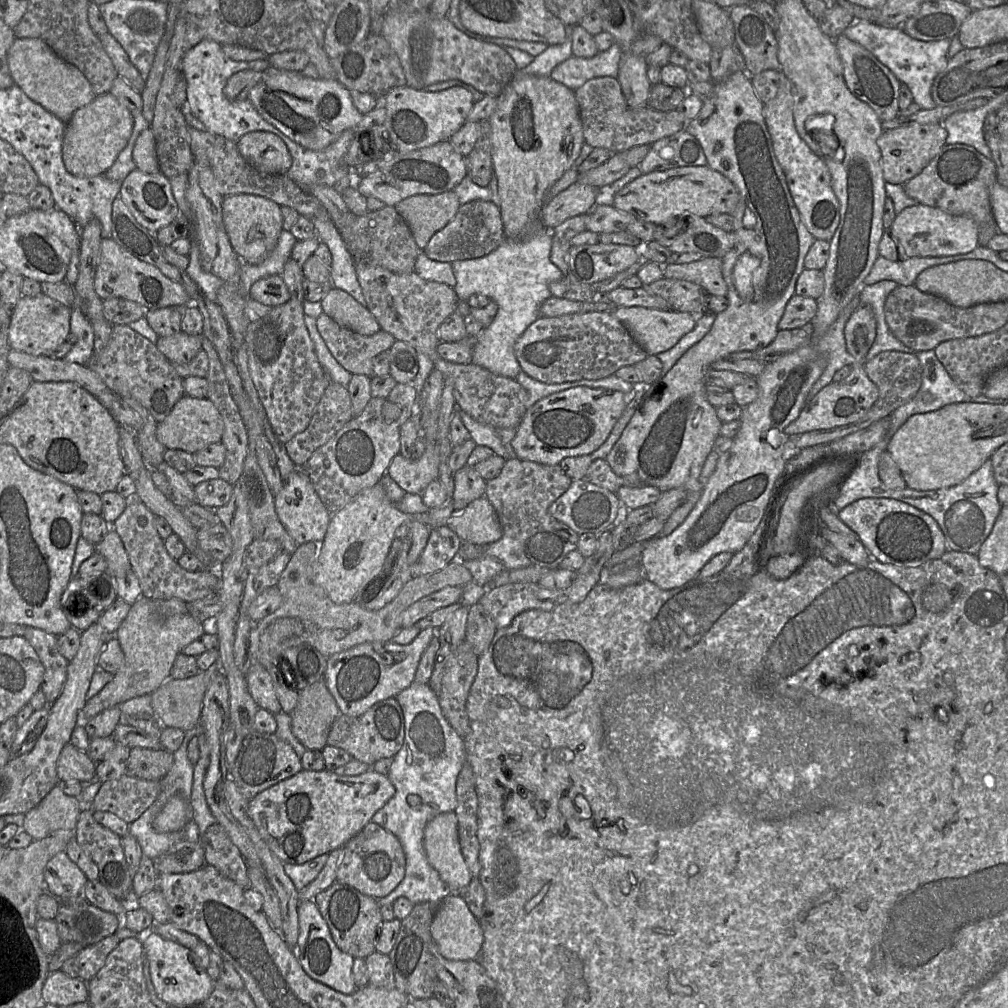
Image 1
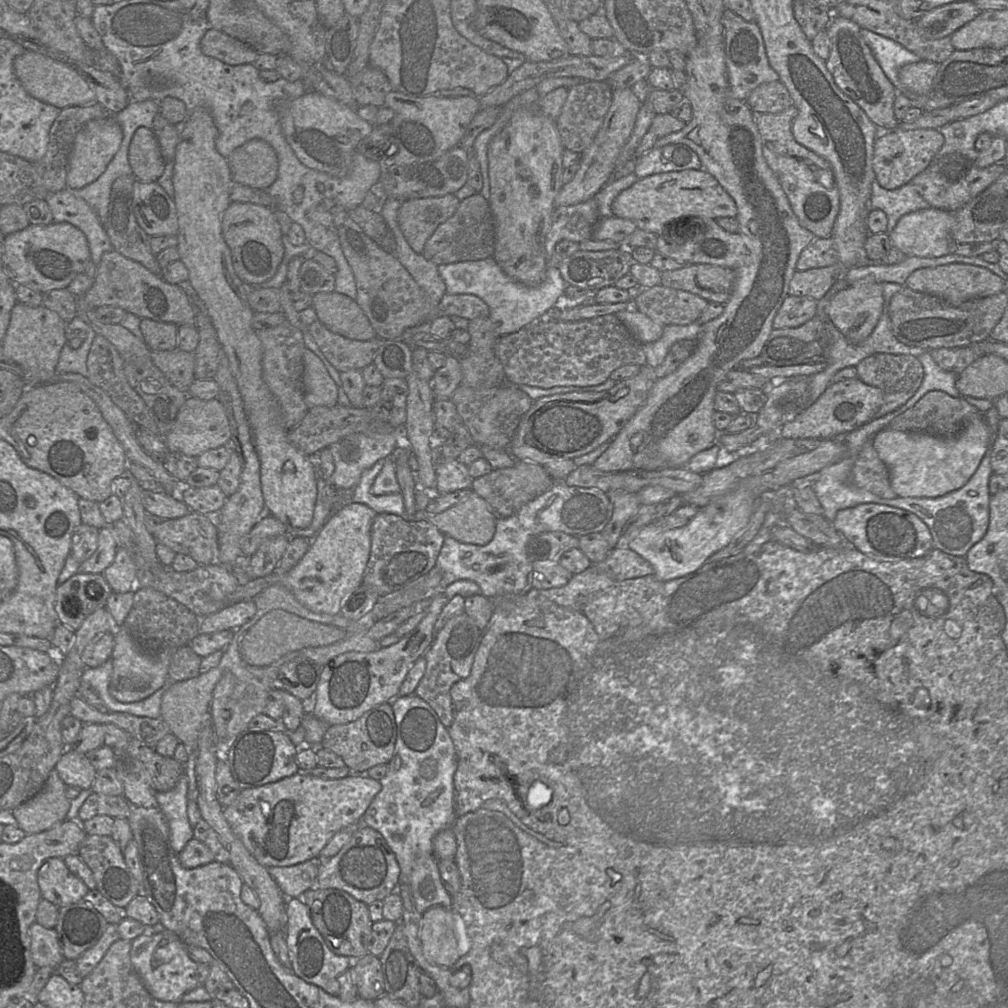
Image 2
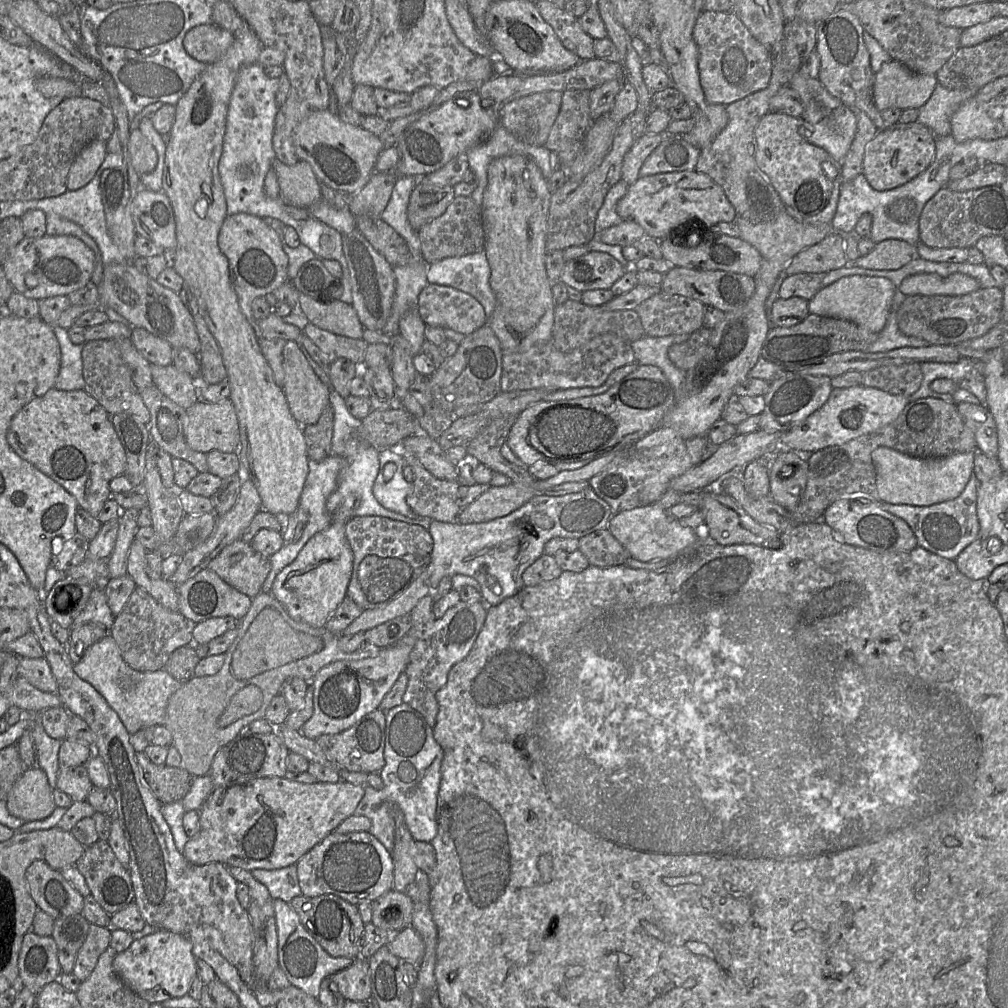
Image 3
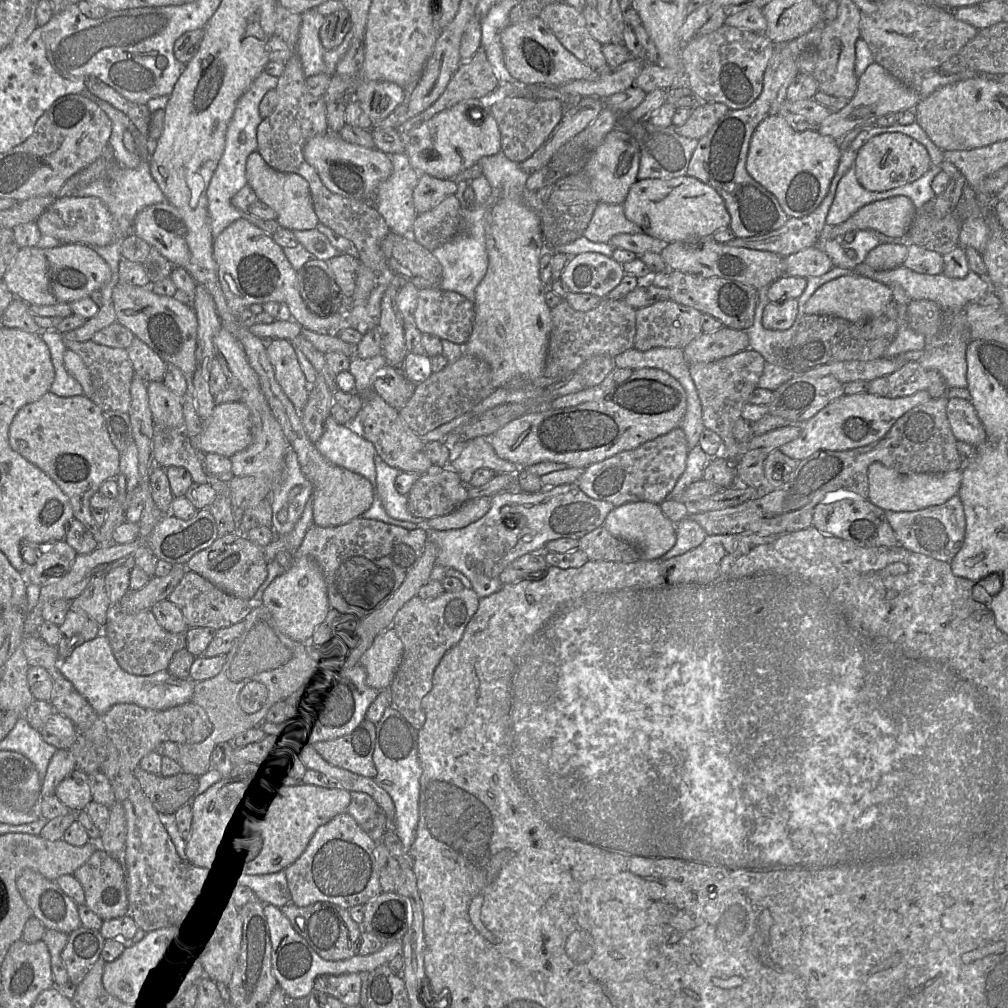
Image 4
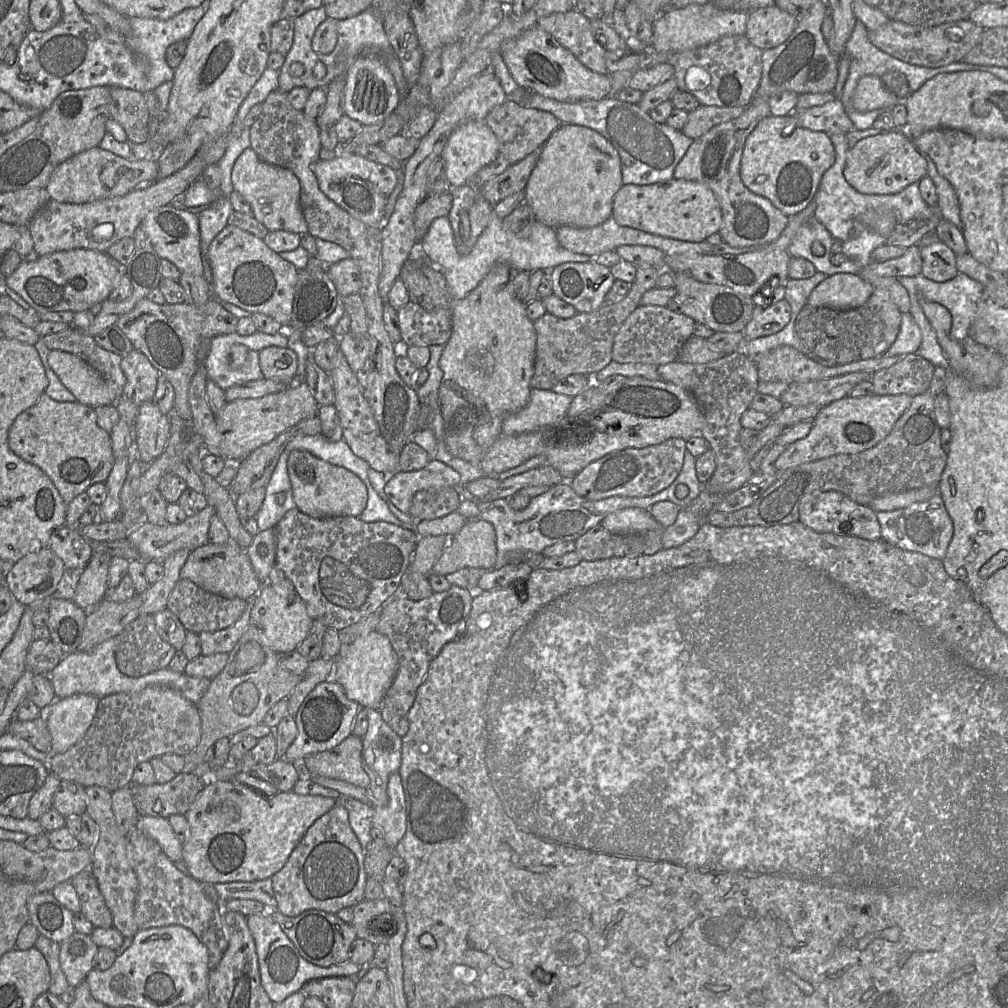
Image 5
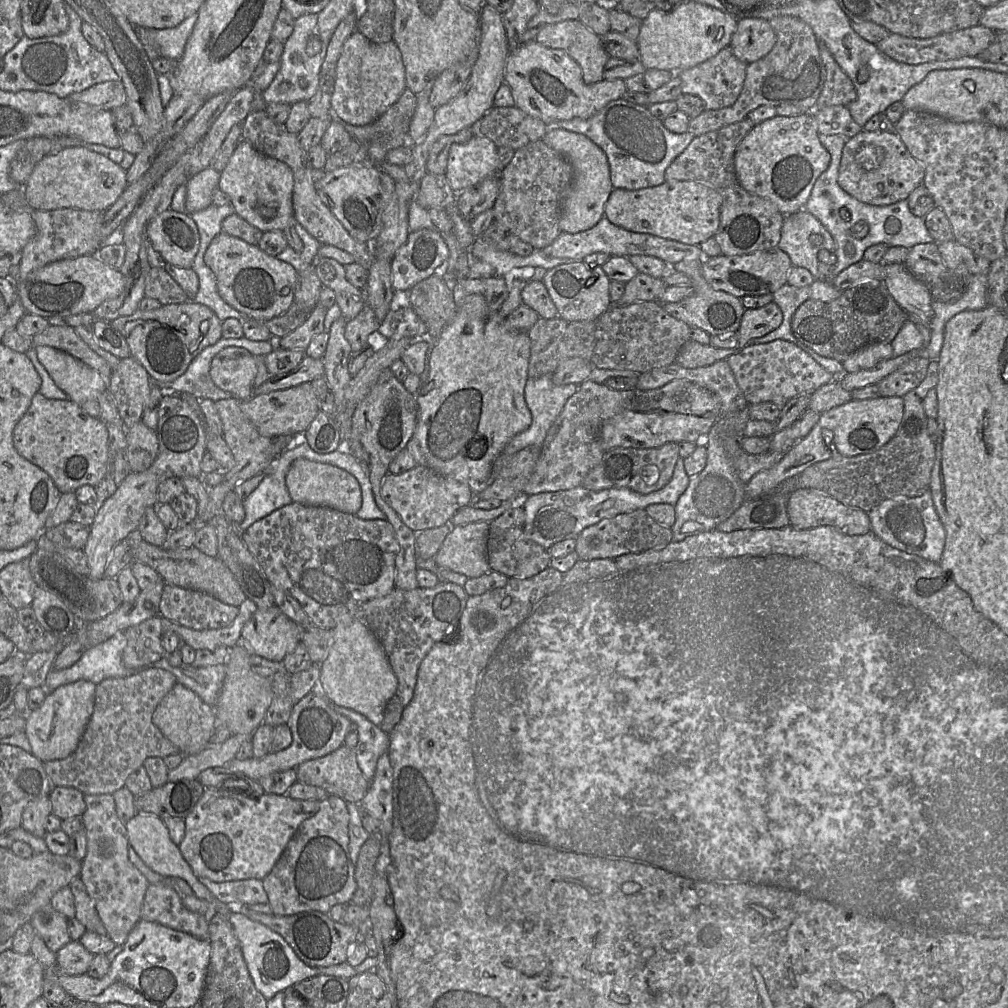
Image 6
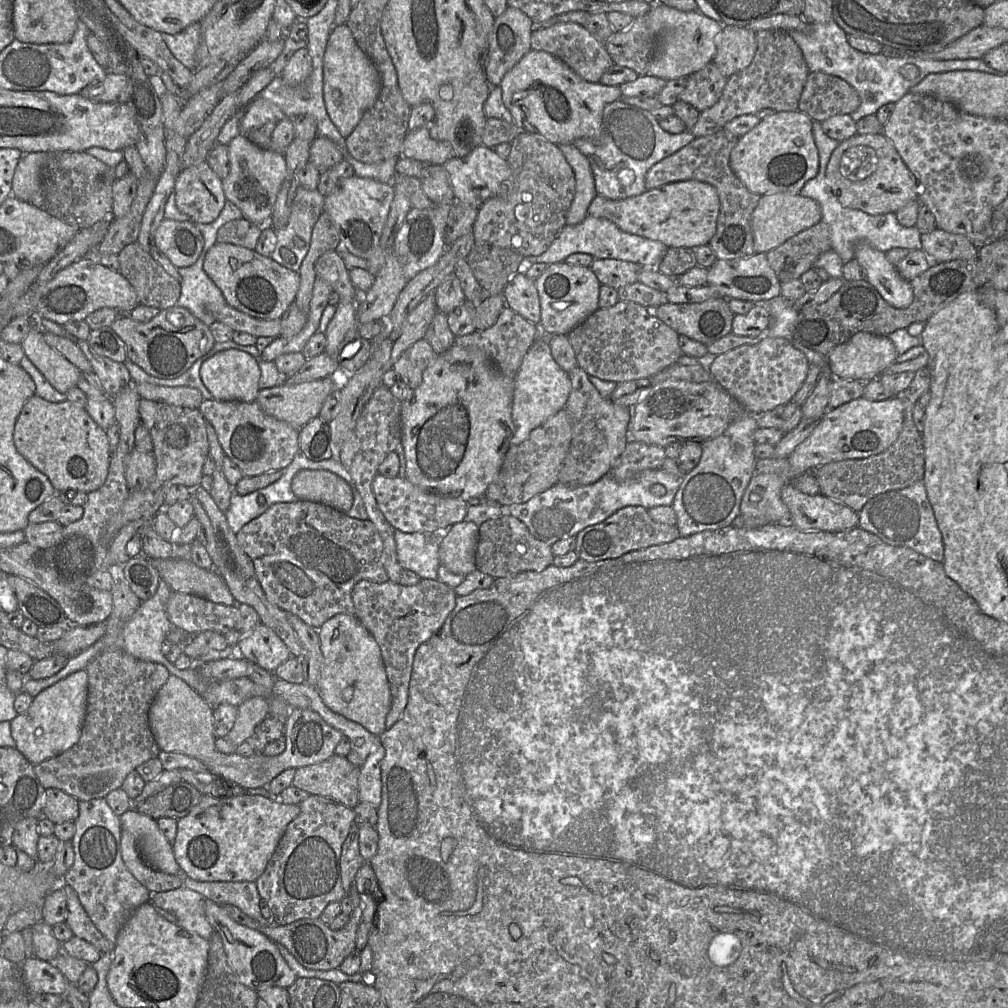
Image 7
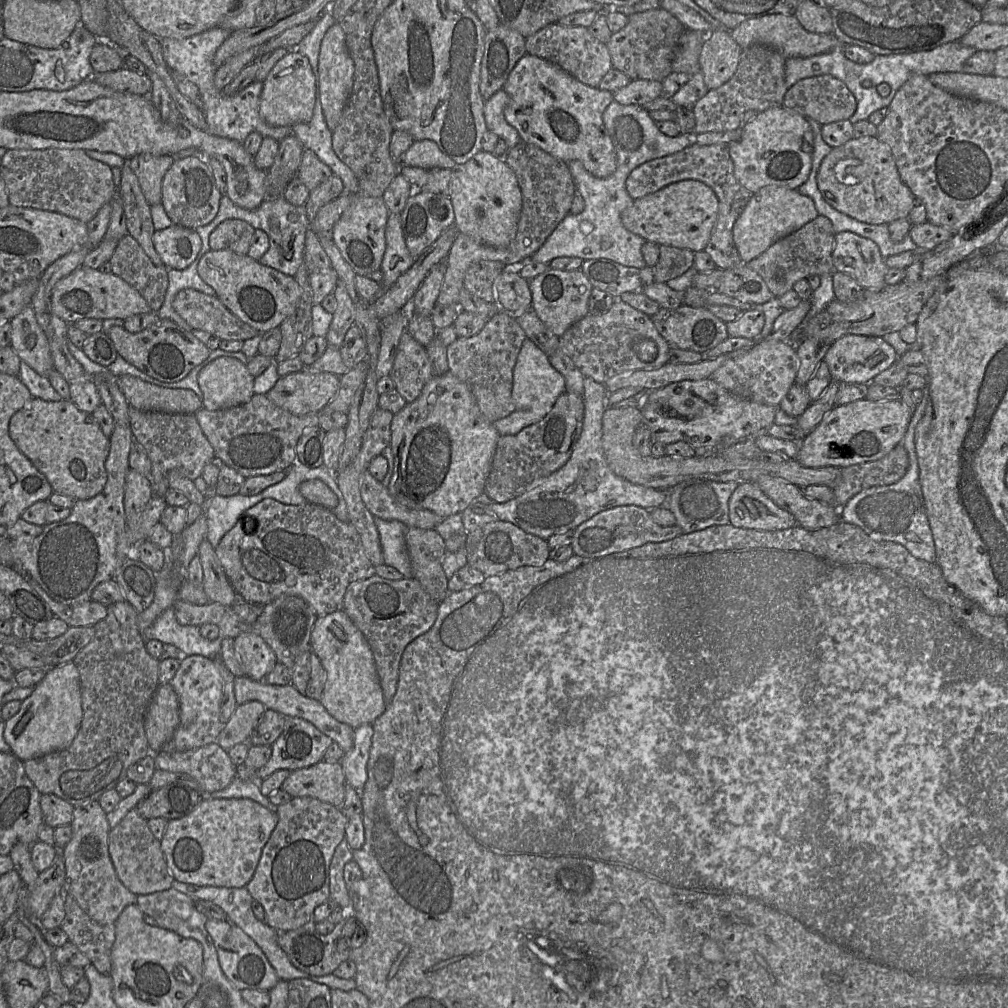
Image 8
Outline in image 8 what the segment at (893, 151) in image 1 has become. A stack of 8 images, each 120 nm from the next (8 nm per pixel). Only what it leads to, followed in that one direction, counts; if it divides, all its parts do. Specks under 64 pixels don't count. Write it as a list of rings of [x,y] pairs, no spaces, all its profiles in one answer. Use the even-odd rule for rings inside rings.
[[[875,137],[852,138],[824,157],[817,186],[825,201],[837,211],[867,224],[879,225],[908,218],[915,196],[900,178],[890,148]]]

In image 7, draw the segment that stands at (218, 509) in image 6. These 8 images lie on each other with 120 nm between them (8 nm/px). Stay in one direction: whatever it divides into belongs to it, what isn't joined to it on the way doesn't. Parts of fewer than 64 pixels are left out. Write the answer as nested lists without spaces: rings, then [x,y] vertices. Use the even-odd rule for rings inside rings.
[[[204,400],[198,409],[215,429],[225,455],[238,466],[243,477],[283,471],[299,452],[299,429],[266,414],[256,401]]]

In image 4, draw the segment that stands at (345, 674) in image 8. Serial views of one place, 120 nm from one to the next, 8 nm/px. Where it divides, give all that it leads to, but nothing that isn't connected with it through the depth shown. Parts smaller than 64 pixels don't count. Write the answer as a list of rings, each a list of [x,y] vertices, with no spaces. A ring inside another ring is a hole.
[[[392,629],[381,632],[362,659],[366,683],[378,691],[387,689],[401,665],[403,652],[403,643]]]

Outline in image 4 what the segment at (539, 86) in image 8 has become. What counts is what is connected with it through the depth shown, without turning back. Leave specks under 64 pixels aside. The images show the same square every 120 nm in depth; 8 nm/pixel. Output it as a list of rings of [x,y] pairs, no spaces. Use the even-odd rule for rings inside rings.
[[[538,16],[507,26],[500,38],[505,66],[518,82],[559,86],[572,80],[596,78],[596,71],[569,52]]]

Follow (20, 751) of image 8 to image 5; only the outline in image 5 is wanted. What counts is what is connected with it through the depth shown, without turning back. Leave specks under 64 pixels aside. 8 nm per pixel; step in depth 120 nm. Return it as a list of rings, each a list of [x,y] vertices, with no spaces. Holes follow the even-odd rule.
[[[74,694],[56,699],[43,709],[52,745],[50,754],[67,751],[90,727],[96,714],[99,698],[92,694]]]

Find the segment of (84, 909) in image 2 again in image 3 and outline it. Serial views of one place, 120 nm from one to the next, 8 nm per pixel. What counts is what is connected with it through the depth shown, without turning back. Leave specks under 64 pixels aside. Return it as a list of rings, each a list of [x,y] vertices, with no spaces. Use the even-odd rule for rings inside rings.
[[[82,913],[55,919],[51,936],[57,944],[63,973],[72,973],[77,953],[86,939],[90,925]]]

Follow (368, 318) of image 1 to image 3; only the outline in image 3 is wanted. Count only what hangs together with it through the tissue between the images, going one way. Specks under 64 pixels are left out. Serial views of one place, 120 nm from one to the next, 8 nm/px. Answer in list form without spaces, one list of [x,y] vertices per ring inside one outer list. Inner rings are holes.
[[[302,293],[299,294],[298,303],[308,321],[320,329],[348,338],[362,339],[365,327],[352,304],[339,299],[321,302]]]

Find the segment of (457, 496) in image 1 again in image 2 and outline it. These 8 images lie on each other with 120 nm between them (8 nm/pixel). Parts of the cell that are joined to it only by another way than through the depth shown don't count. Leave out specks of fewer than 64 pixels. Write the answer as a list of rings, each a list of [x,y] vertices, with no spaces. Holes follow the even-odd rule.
[[[439,457],[435,471],[437,478],[436,494],[472,489],[474,479],[469,474],[468,466],[461,463],[458,459]]]

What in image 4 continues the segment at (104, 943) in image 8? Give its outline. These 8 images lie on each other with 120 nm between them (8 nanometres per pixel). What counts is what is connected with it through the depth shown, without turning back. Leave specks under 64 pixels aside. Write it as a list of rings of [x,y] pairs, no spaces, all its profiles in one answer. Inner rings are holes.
[[[97,849],[74,873],[85,893],[85,904],[101,919],[109,920],[129,914],[126,870],[104,849]]]

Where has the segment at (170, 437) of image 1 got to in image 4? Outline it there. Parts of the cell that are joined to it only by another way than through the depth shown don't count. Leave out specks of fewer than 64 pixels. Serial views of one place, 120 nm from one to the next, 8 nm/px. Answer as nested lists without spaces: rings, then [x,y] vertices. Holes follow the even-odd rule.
[[[242,401],[215,404],[211,415],[202,421],[201,431],[191,438],[192,446],[203,454],[215,453],[232,457],[251,442],[251,421],[248,407]]]

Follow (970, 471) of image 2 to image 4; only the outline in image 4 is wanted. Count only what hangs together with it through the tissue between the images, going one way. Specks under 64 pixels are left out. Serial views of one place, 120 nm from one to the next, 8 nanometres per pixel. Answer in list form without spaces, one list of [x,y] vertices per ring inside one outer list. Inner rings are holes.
[[[873,462],[868,468],[869,493],[867,499],[883,511],[916,511],[942,504],[957,495],[961,481],[961,469],[936,474],[914,473],[902,475],[894,469],[885,467],[880,462]]]

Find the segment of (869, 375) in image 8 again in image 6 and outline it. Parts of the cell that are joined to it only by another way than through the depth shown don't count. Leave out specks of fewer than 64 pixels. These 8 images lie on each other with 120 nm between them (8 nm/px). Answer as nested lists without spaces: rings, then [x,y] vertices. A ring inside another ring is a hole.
[[[874,342],[866,344],[841,362],[843,374],[872,368],[876,364],[893,357],[893,350],[890,343]]]

